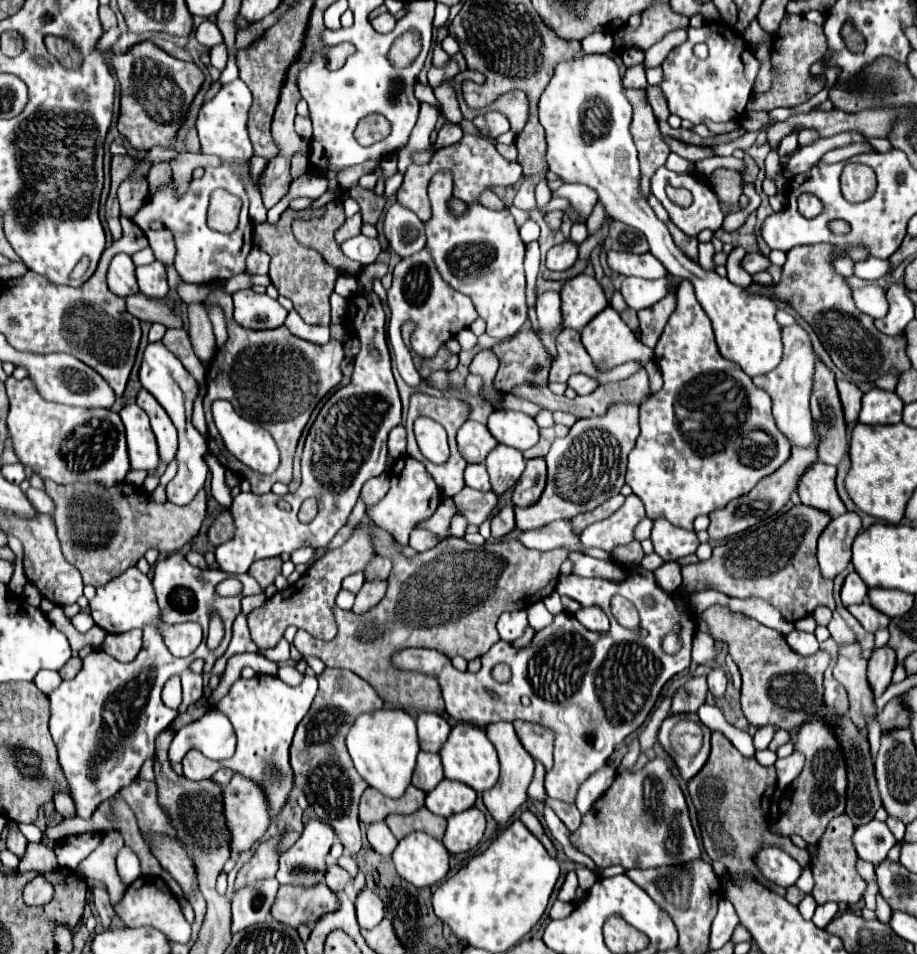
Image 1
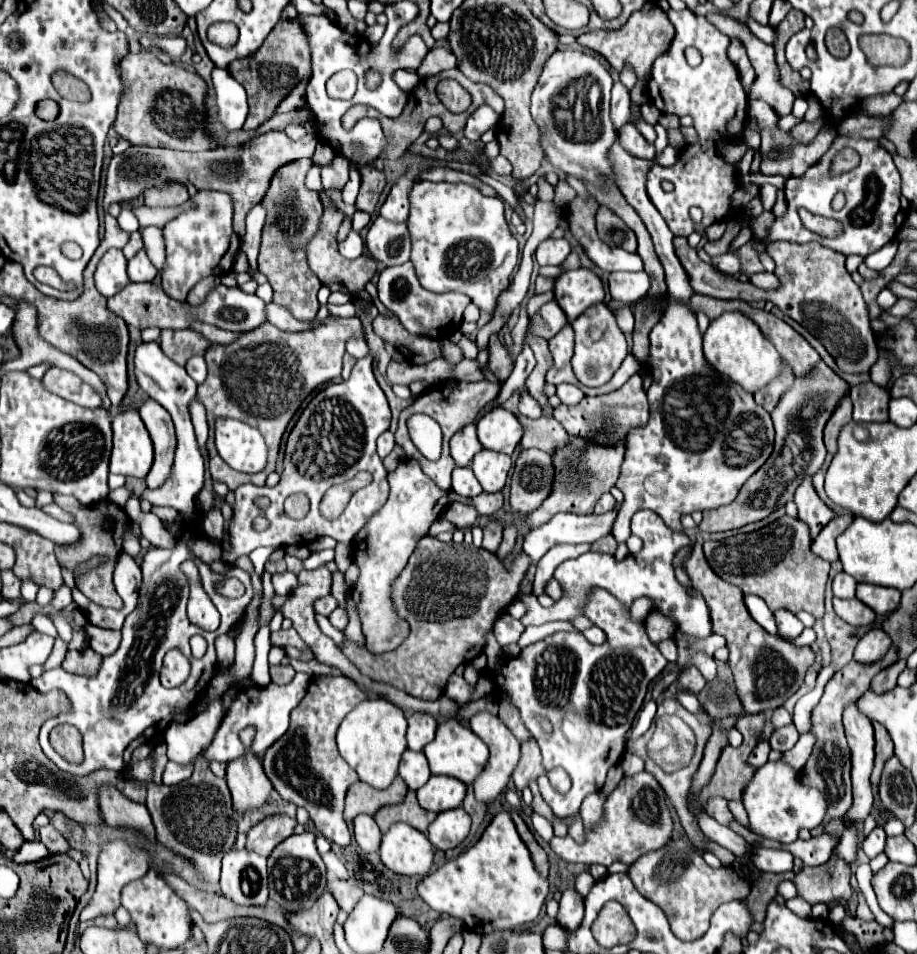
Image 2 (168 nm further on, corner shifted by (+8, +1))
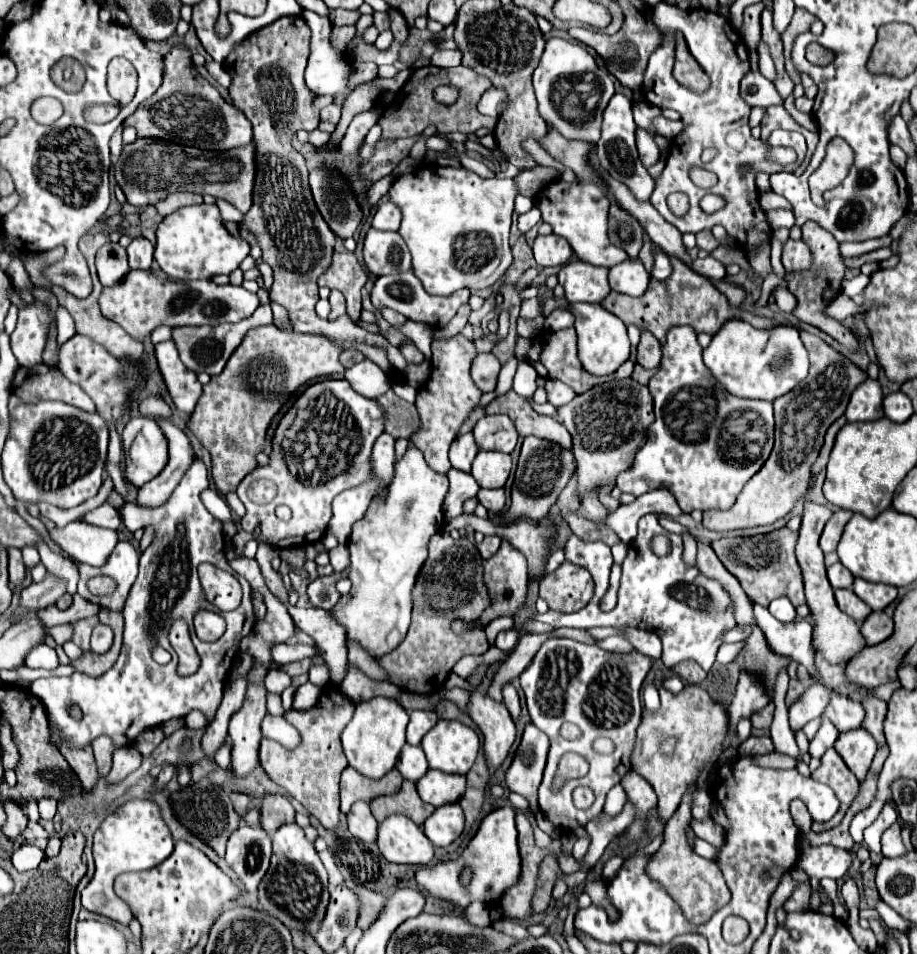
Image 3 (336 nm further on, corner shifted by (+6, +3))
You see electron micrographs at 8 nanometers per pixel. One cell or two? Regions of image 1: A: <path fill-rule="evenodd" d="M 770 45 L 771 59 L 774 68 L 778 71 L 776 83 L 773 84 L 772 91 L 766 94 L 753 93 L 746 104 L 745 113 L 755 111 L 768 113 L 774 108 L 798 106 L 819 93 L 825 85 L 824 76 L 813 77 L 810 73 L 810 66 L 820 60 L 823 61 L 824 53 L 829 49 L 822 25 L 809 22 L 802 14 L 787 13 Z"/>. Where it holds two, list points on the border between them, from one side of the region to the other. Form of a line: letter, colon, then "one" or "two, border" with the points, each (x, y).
A: one

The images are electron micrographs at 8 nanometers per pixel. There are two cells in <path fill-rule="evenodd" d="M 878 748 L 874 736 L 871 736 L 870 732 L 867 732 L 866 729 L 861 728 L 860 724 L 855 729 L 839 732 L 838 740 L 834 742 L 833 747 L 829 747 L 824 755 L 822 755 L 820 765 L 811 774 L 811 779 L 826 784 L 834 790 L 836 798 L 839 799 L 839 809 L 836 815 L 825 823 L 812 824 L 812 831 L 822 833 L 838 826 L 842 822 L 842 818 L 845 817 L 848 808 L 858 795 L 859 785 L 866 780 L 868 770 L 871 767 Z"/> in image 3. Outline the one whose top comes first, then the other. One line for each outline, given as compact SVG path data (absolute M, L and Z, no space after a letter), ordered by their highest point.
M859 724L855 729L839 732L838 740L834 742L833 747L858 782L864 782L876 750L879 748L874 736Z
M829 747L824 755L822 755L820 765L815 771L812 771L811 779L831 787L836 798L839 799L839 809L834 817L825 823L812 824L812 831L822 833L838 826L842 822L842 818L845 817L848 808L858 795L861 782L858 782L850 768L847 767L846 762L840 758L835 747Z

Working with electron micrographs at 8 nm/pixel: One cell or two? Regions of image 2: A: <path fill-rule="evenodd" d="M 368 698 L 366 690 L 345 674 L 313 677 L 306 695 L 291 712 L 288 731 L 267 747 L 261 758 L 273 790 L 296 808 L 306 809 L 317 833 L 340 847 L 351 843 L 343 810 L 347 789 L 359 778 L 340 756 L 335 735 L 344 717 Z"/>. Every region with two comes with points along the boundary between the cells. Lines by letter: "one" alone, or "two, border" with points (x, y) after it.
A: one

